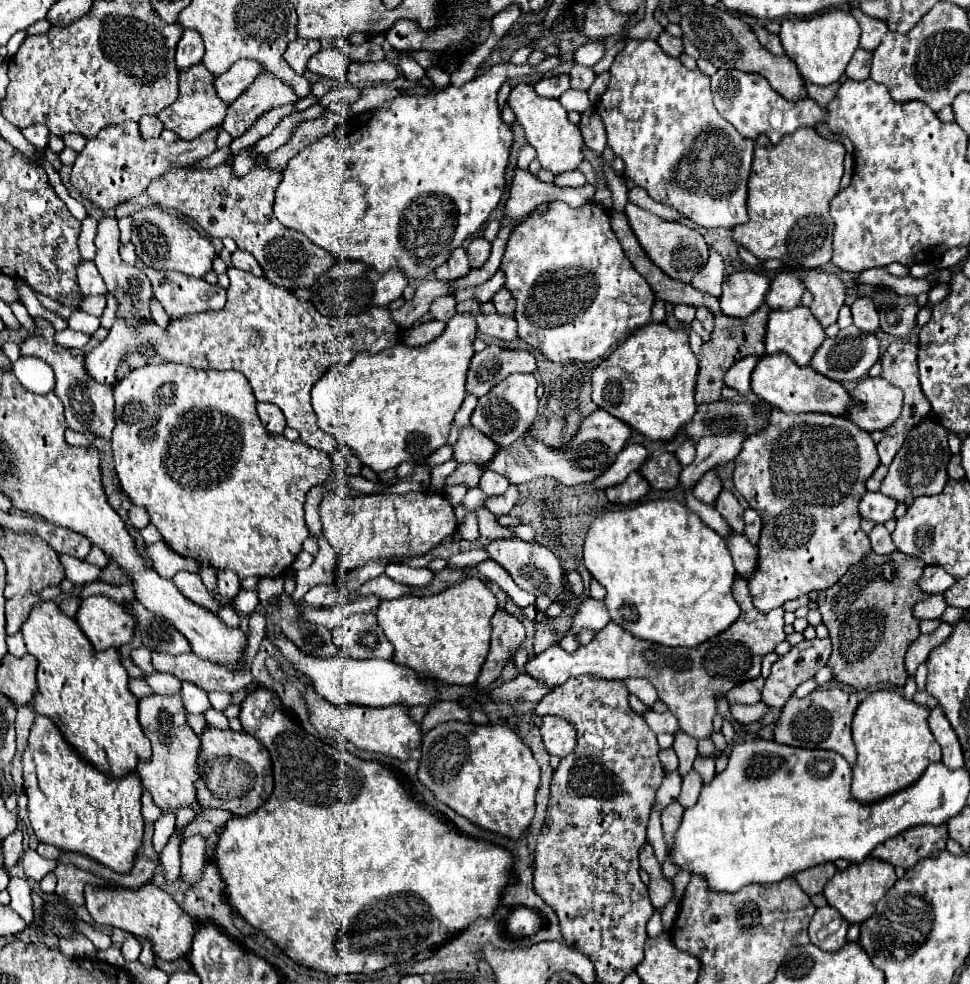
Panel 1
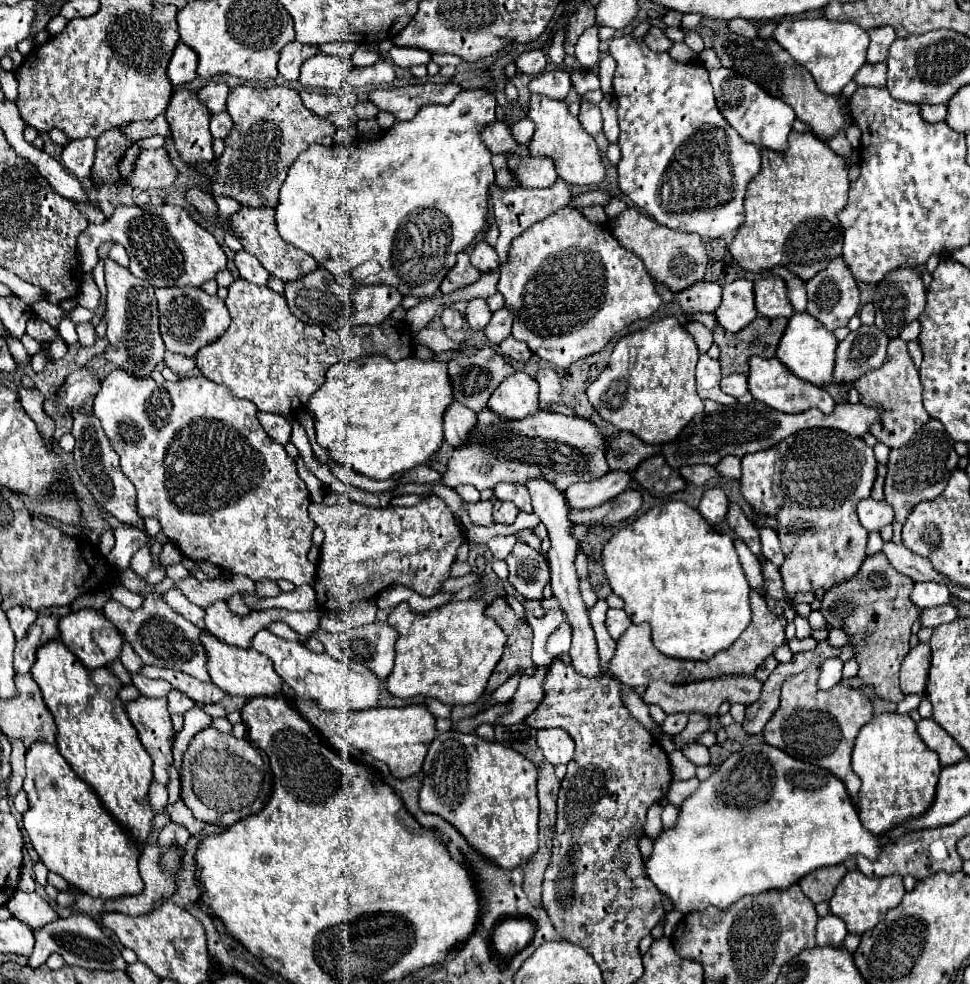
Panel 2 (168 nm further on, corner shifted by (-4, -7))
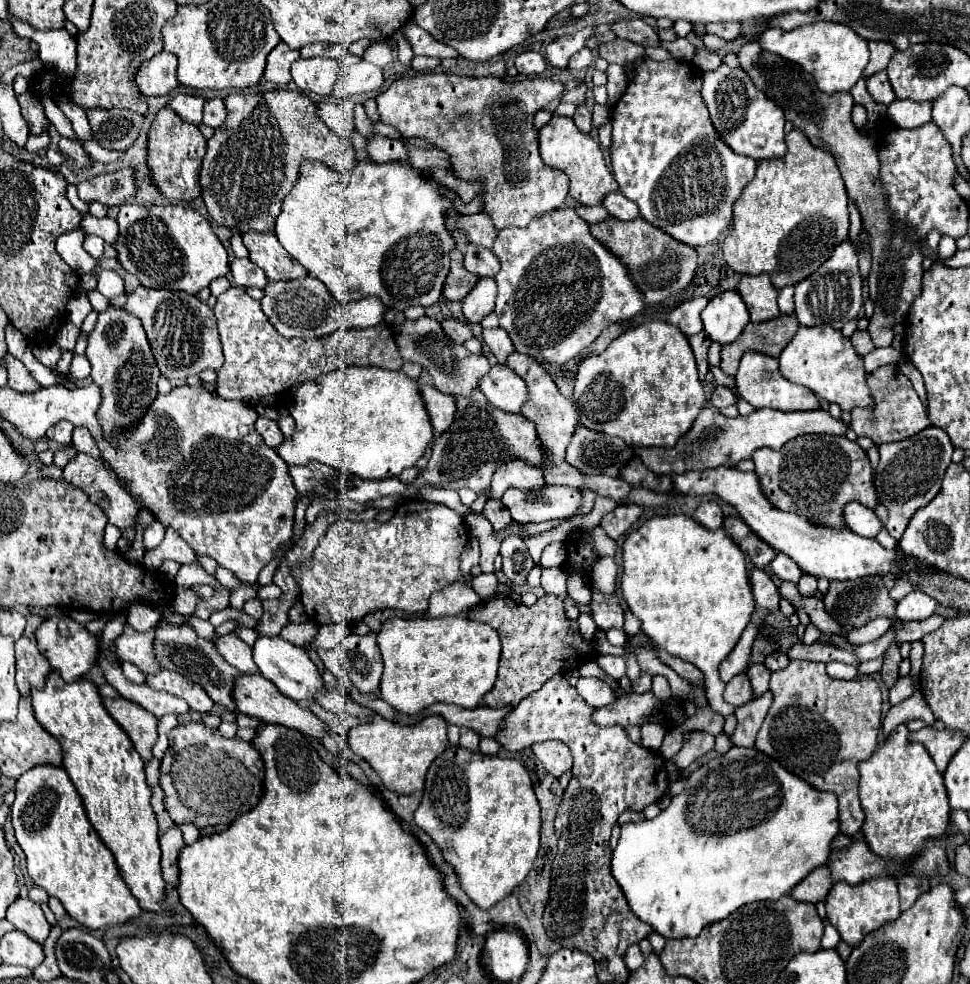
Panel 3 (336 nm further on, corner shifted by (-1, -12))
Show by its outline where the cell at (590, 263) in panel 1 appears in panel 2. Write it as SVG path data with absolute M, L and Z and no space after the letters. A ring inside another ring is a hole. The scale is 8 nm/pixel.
M572 207L550 213L512 241L508 261L500 269L498 293L504 295L504 305L514 313L512 337L524 341L532 353L560 369L600 353L616 333L634 321L652 317L662 303L644 263L632 251L626 251L606 225L588 221Z

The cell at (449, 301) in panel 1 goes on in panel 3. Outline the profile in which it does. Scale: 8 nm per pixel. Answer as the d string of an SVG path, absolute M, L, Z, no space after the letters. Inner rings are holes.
M449 318L449 320L443 320L441 324L443 324L443 330L447 332L447 336L449 336L453 342L457 342L457 344L463 344L465 340L473 338L471 326L469 326L467 322L461 322L461 320L453 320L453 318Z

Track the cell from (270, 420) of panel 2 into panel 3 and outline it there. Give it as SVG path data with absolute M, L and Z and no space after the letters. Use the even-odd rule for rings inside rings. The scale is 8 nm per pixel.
M259 416L257 422L255 422L255 430L261 434L263 442L265 442L267 446L271 446L271 448L277 448L279 442L283 442L283 434L281 434L277 422L271 420L271 418Z

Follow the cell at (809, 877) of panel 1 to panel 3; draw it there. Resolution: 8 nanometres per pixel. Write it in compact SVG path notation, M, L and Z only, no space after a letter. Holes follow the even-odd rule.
M821 866L815 868L807 878L803 878L803 882L799 882L799 886L791 890L791 898L795 898L797 902L817 904L827 898L831 886L833 886L831 872L827 870L827 866Z

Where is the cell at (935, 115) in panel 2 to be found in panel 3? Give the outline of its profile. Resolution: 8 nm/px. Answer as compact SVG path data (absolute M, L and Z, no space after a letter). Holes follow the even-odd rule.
M895 100L887 108L887 116L901 128L915 128L931 120L931 102Z

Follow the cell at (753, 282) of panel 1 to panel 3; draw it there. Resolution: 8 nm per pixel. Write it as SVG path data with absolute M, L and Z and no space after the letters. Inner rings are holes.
M725 290L709 300L701 312L705 334L719 344L731 344L749 324L749 310L737 290Z

